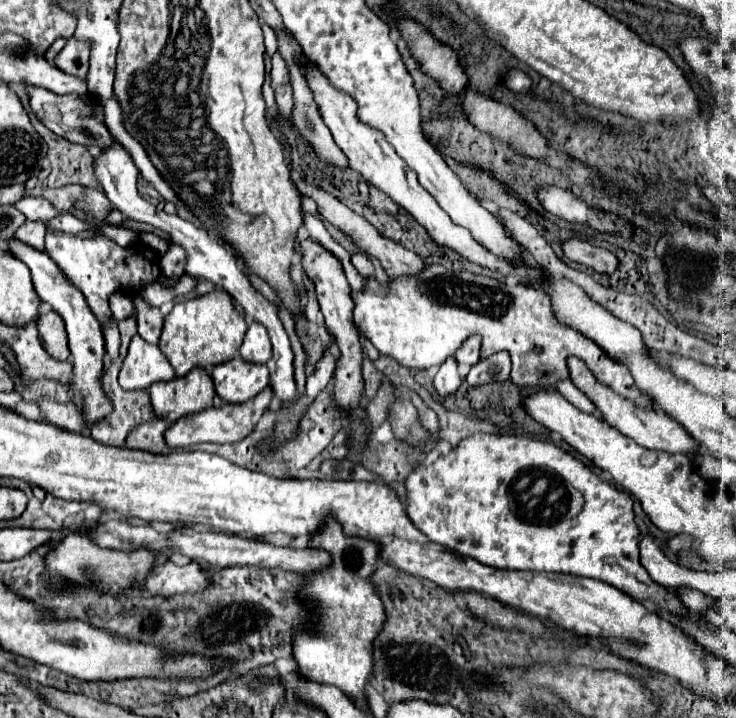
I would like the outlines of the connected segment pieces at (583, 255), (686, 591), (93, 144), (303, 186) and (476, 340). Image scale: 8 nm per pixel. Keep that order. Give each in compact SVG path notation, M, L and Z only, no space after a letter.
M578 238L566 240L562 244L562 250L568 260L594 268L596 272L602 272L602 274L612 274L618 266L618 258L612 252L604 248L596 248L590 242L582 242Z
M680 586L678 592L680 592L680 600L682 600L692 612L696 612L696 614L704 614L706 608L710 608L710 604L712 604L712 598L704 596L704 594L698 592L698 590Z
M28 86L28 96L30 96L30 104L34 114L42 120L44 126L48 126L54 134L66 138L68 142L80 144L80 146L88 146L88 148L98 148L98 150L108 150L112 146L112 142L116 142L116 138L108 132L106 122L104 122L104 112L102 106L90 102L88 98L82 98L78 94L68 94L68 96L60 96L54 94L46 88L36 88L36 86Z
M300 178L300 180L298 180L298 188L300 188L300 192L302 192L304 196L310 196L310 198L318 204L318 210L320 210L322 218L326 218L330 224L334 224L334 226L336 226L338 230L342 230L346 236L350 236L350 238L354 240L354 244L356 244L362 252L366 252L366 254L370 254L370 256L378 258L380 266L386 270L386 274L388 274L390 278L402 276L404 272L406 272L406 274L420 272L420 270L424 268L424 262L420 260L420 256L418 256L418 254L414 254L414 252L406 250L404 246L400 246L400 244L392 242L390 238L384 238L384 236L382 236L382 234L380 234L380 232L378 232L372 224L368 224L368 220L364 220L362 216L356 216L356 212L352 212L348 206L340 204L340 200L336 200L336 196L332 196L330 192L324 192L324 190L322 190L322 188L318 188L318 186L308 184L304 178Z
M470 336L470 340L464 340L462 348L456 350L454 356L456 356L458 364L474 366L480 360L480 336Z

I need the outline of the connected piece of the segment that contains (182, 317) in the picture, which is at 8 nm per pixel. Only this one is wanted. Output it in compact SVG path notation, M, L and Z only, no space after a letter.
M214 290L210 294L184 300L174 304L174 310L164 320L164 330L158 348L172 362L176 376L184 376L192 368L210 368L234 358L246 334L244 314L236 308L232 296L224 290Z

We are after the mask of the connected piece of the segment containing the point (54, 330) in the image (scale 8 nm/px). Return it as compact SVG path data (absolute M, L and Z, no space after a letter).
M48 312L48 314L38 316L36 324L38 324L44 350L56 360L66 360L70 356L70 350L68 350L64 320L56 312Z

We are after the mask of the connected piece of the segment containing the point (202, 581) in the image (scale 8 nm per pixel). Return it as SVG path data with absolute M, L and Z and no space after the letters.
M170 560L156 564L152 574L146 578L142 586L152 596L174 596L174 594L194 594L208 586L208 576L200 570L196 562L186 566L176 566Z

